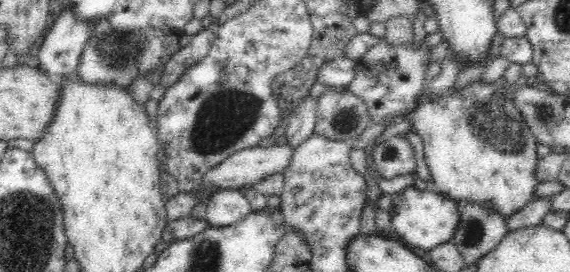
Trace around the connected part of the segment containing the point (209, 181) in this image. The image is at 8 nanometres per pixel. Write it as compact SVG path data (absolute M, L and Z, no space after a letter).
M287 144L258 145L231 154L202 179L205 188L231 188L255 185L274 173L282 173L295 151Z

